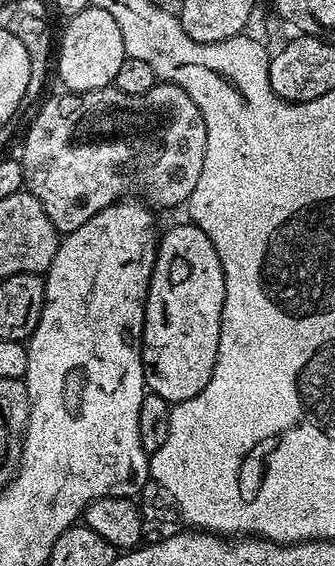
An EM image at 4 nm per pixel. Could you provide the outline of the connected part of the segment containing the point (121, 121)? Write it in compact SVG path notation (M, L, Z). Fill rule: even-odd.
M157 81L142 95L128 95L126 92L120 91L116 85L83 92L59 93L53 98L48 96L43 99L42 105L35 111L34 117L31 119L31 121L33 120L32 127L29 128L28 135L24 138L24 151L18 154L20 167L24 170L23 189L29 190L42 204L42 212L46 212L46 216L50 216L50 224L54 224L57 232L61 235L74 232L78 228L82 228L82 224L86 224L86 220L90 220L90 216L98 216L98 212L102 212L102 208L112 206L121 200L131 199L133 196L143 200L149 207L161 206L164 210L170 209L171 206L183 207L187 203L190 192L194 192L194 184L198 184L198 176L202 172L202 160L206 156L206 124L202 120L202 112L198 112L198 104L194 104L194 100L190 100L190 96L186 92L182 92L182 88L169 82Z

